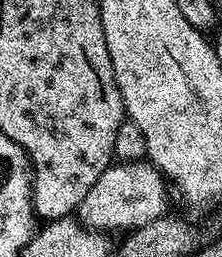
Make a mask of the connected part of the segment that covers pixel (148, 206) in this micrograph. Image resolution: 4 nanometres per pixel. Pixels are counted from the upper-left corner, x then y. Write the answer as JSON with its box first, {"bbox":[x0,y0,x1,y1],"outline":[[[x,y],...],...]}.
{"bbox":[76,160,167,234],"outline":[[[149,160],[111,163],[104,175],[92,183],[92,191],[84,195],[77,207],[76,217],[85,228],[100,234],[133,231],[152,223],[167,212],[166,189],[167,182]]]}

